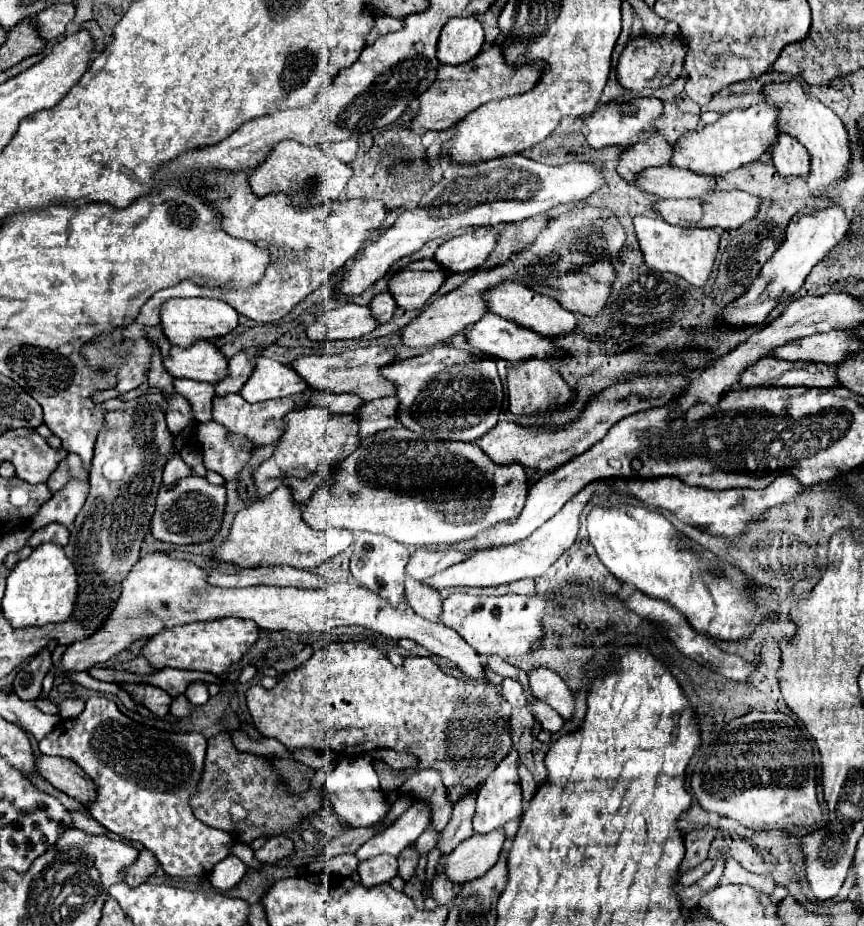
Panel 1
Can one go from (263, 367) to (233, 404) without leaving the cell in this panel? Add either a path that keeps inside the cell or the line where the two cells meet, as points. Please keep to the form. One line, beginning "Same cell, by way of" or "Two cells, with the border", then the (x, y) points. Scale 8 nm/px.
Two cells, with the border (239, 393), (242, 399), (254, 404), (296, 396), (304, 391), (308, 391)

